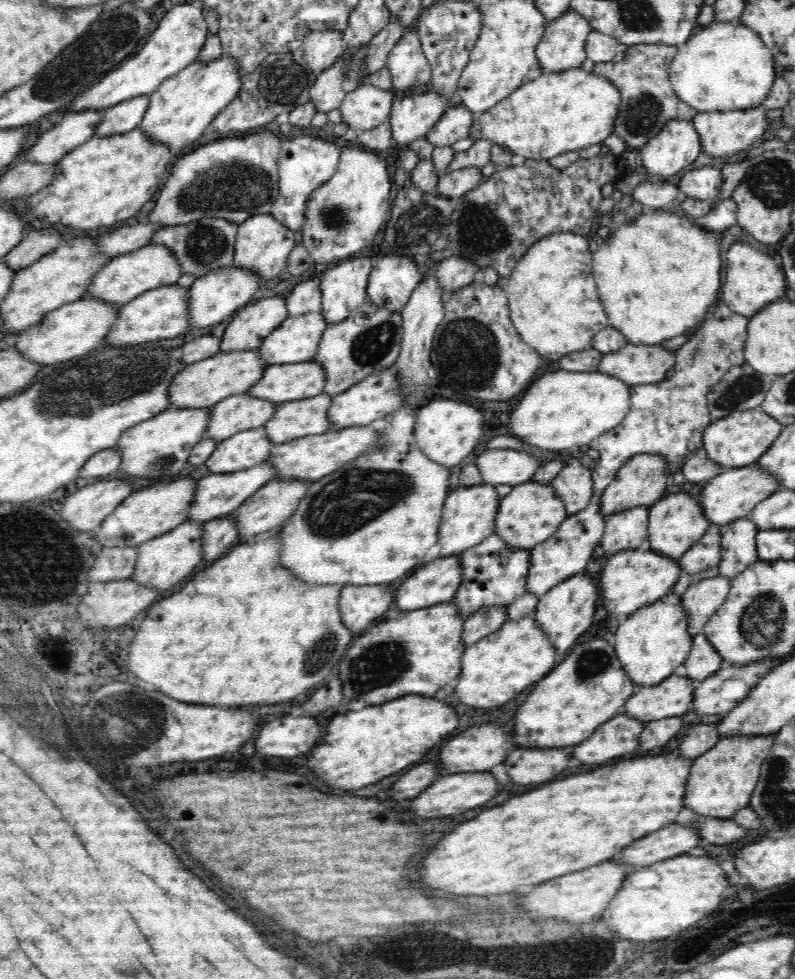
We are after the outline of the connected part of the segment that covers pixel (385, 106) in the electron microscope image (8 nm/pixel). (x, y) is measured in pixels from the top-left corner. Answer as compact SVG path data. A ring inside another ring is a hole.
M368 83L349 92L338 109L348 129L361 133L373 130L389 120L392 98L391 90Z

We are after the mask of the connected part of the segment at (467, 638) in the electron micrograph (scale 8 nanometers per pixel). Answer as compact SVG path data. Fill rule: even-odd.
M507 606L480 608L480 611L474 612L465 619L461 636L462 644L465 648L476 644L484 636L500 630L508 619Z

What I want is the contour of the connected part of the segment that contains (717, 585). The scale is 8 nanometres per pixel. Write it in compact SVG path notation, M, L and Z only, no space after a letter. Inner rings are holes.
M723 574L701 579L686 588L681 601L688 618L688 632L691 636L703 632L704 625L719 610L730 590L730 578Z

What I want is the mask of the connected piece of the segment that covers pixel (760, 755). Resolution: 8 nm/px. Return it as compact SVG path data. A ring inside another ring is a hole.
M777 734L722 738L708 752L700 754L692 763L692 772L686 783L684 806L697 815L722 820L732 819L739 810L748 807L751 794L759 781L762 763L776 736Z

